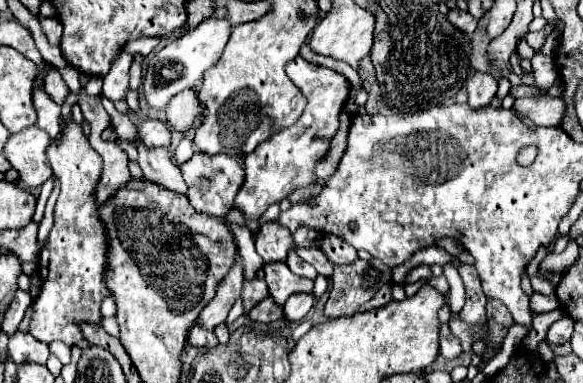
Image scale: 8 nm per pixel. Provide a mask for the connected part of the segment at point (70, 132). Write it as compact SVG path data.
M71 118L65 120L63 140L59 144L51 144L47 150L53 176L61 184L61 192L55 204L55 224L51 234L39 254L39 276L41 276L41 292L33 302L35 314L31 318L29 334L33 334L41 342L61 340L67 346L75 346L85 340L81 332L81 324L101 324L101 302L109 296L105 286L105 270L107 270L107 242L105 224L99 216L99 204L95 200L97 184L103 172L101 156L91 148L87 136L81 130L81 124L75 124Z

